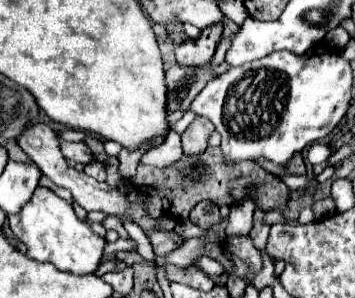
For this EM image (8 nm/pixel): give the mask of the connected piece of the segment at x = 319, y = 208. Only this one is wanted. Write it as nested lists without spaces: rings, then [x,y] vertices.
[[[324,197],[324,199],[320,199],[320,201],[314,203],[314,215],[316,215],[316,219],[332,215],[334,211],[336,211],[336,205],[334,205],[332,197]]]

